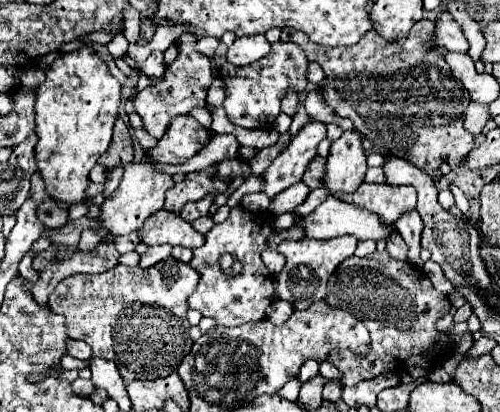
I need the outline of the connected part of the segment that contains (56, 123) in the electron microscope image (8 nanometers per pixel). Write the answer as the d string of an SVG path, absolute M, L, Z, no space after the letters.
M80 48L58 58L46 72L46 80L38 88L36 96L36 134L40 136L36 144L36 164L44 180L46 194L64 206L74 206L86 200L86 188L90 184L90 170L98 158L106 152L112 140L112 128L118 118L120 106L120 82L108 72L106 62L92 48Z

